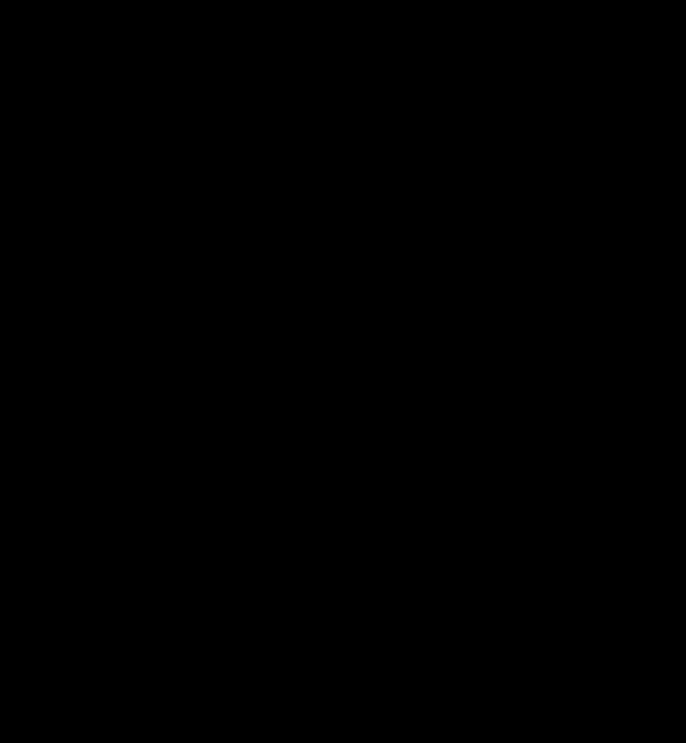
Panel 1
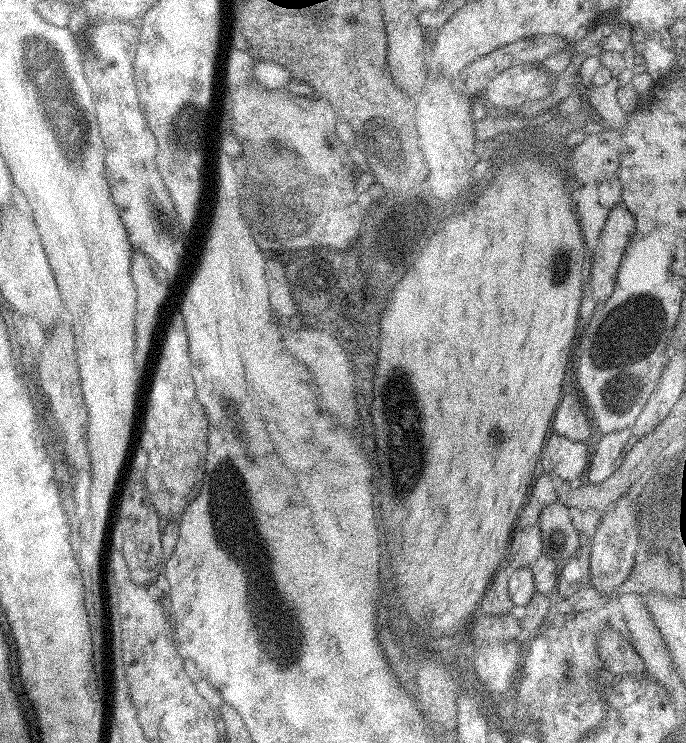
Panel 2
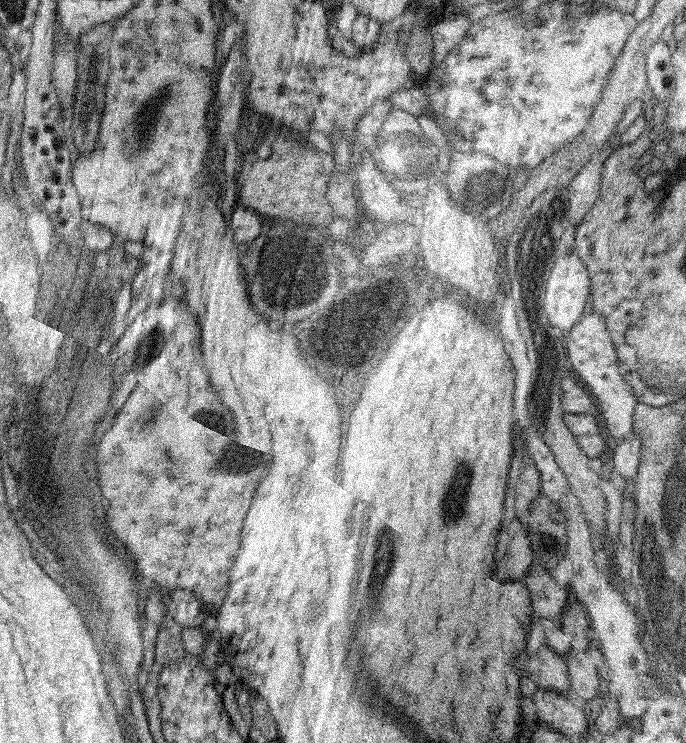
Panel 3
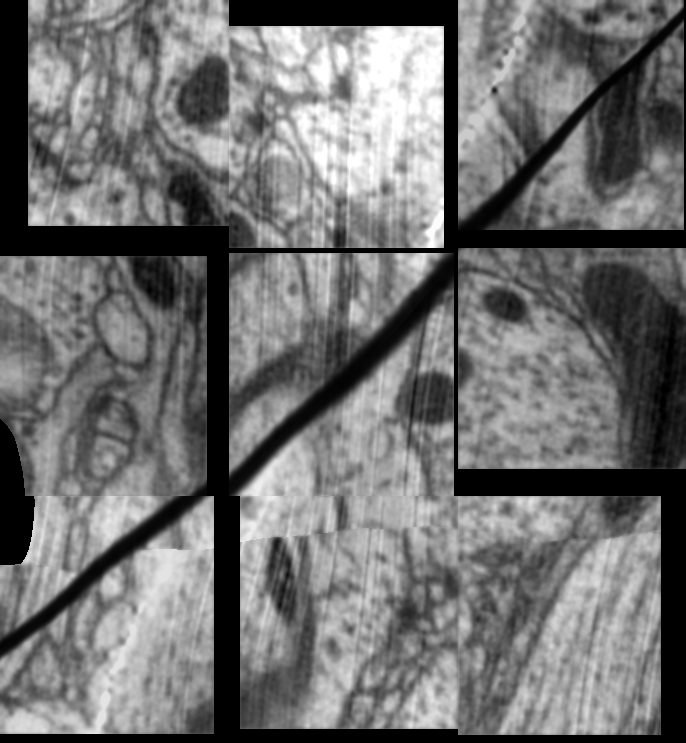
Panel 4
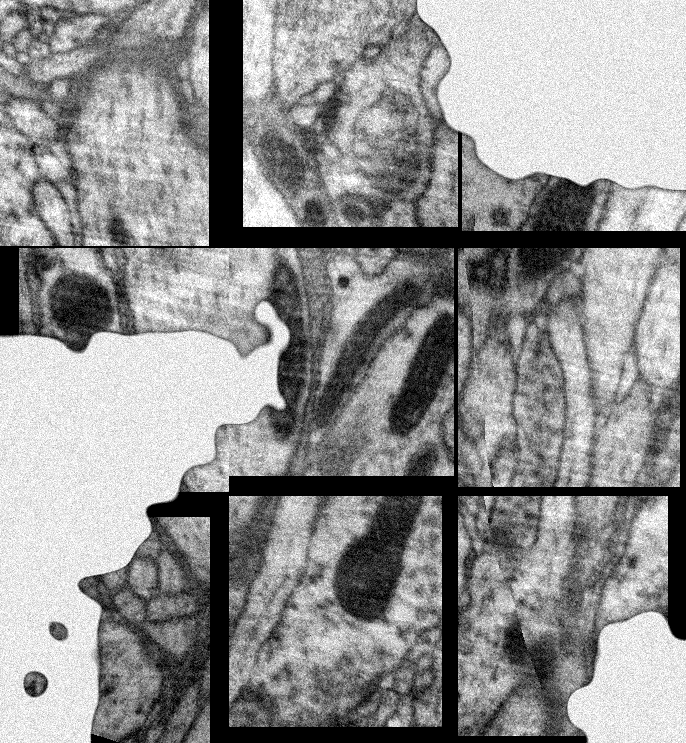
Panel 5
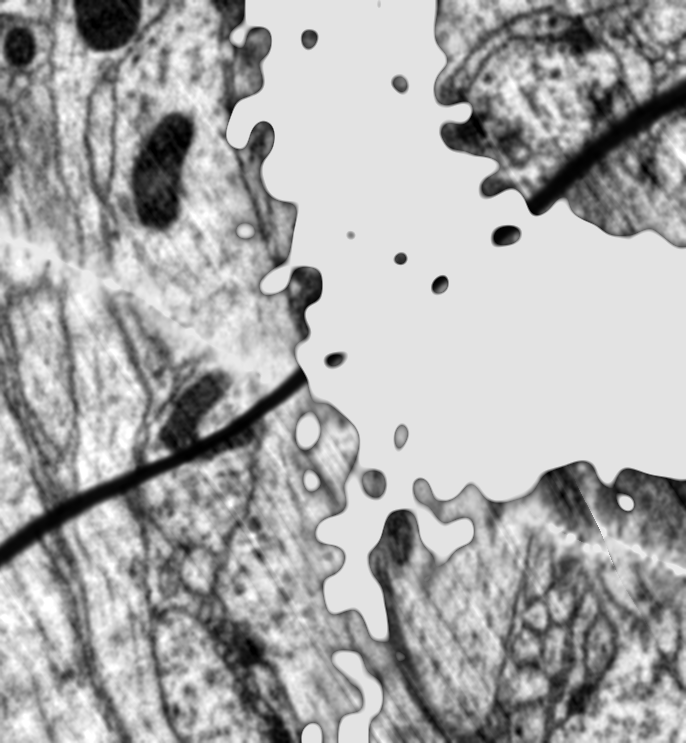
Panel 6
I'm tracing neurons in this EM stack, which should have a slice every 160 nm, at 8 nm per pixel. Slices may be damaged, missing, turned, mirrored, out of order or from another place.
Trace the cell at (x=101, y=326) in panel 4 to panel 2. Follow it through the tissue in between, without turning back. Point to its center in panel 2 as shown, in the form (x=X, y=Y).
(x=620, y=226)

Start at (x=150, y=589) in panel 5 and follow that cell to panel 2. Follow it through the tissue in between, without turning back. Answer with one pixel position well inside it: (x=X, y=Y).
(x=521, y=584)

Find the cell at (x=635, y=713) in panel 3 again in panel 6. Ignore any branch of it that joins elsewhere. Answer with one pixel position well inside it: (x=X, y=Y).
(x=599, y=642)

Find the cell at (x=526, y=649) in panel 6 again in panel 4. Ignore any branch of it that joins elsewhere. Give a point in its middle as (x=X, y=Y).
(x=109, y=631)

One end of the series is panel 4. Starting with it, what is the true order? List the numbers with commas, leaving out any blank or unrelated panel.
4, 3, 6, 2, 5

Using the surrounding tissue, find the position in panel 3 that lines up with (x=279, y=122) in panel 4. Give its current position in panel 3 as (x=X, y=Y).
(x=395, y=91)

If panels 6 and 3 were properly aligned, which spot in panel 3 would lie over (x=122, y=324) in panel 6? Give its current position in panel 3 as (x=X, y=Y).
(x=82, y=267)

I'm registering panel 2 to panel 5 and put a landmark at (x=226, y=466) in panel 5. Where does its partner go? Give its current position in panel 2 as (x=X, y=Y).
(x=483, y=480)

